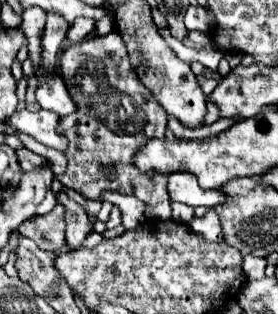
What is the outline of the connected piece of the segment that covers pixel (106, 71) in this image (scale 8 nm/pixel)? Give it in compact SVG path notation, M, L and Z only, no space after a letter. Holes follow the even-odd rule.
M113 30L107 36L87 38L83 42L77 42L71 48L65 48L61 52L60 59L61 78L69 86L71 98L81 110L77 114L69 114L61 118L59 128L69 138L69 150L65 152L69 164L67 164L67 172L55 178L61 180L65 186L73 188L75 192L79 192L81 196L97 202L103 202L105 190L145 198L147 218L169 220L171 206L169 206L169 196L167 200L163 198L165 190L141 190L137 184L135 186L127 184L129 166L131 166L129 160L133 158L133 152L141 148L141 144L145 144L147 140L153 138L165 140L167 114L157 104L153 94L137 78L133 66L129 64L127 48L119 32ZM117 124L123 124L123 130L119 130ZM105 164L117 164L117 180L113 180L113 184L109 184L109 180L103 180L101 176L101 168L105 168Z

